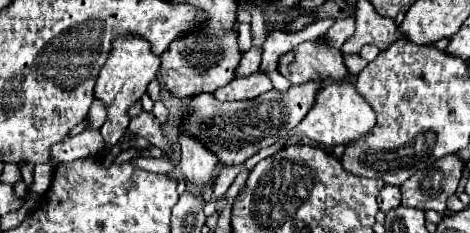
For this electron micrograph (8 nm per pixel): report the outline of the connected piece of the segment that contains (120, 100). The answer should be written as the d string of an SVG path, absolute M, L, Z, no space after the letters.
M118 35L116 39L112 39L110 57L104 63L104 67L98 75L96 87L94 87L94 95L100 101L104 101L108 107L108 119L100 127L106 147L114 147L122 139L122 135L128 127L128 113L126 113L128 107L132 107L136 101L140 101L148 83L156 77L158 69L160 69L160 57L152 53L152 47L146 39L140 39L136 35L122 35L122 37Z

